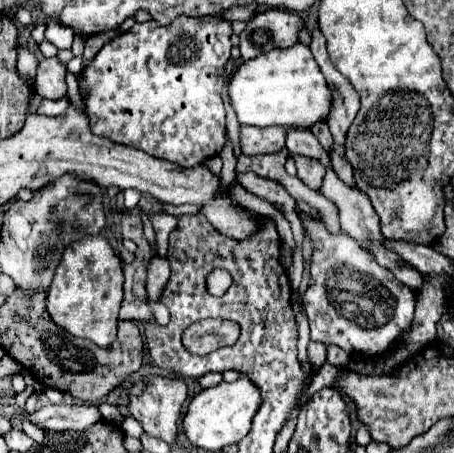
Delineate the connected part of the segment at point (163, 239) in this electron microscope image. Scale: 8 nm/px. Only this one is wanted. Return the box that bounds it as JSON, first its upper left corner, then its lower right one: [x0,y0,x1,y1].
[150,214,178,255]

